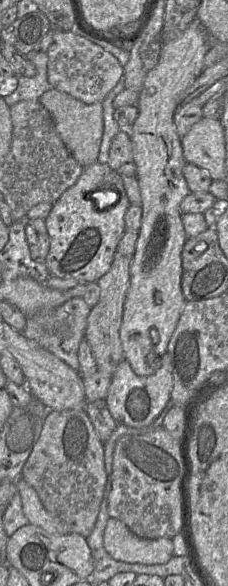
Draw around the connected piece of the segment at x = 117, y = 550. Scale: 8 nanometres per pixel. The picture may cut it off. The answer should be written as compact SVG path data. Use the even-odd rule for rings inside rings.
M112 517L105 526L103 545L113 559L126 563L165 564L173 557L172 538L140 538Z

